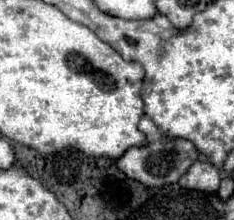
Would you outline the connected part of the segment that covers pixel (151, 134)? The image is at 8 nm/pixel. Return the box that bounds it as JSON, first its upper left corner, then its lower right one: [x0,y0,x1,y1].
[118,115,198,187]

